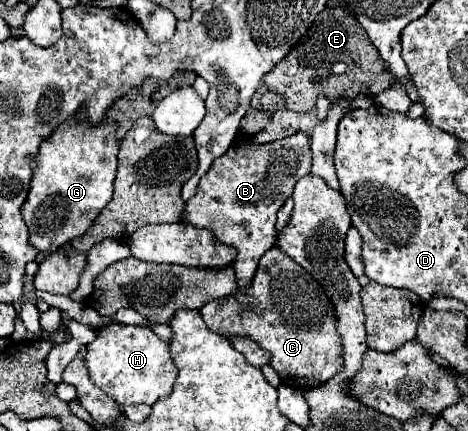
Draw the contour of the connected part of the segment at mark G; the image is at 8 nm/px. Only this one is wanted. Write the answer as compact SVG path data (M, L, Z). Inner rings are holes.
M68 122L68 126L60 126L60 130L52 134L52 142L44 142L44 146L40 146L36 178L32 178L32 190L28 194L28 202L24 204L24 222L28 222L32 246L36 246L40 252L48 252L82 236L92 226L100 210L112 200L112 184L118 164L116 154L116 126L96 126L96 130L84 130L80 122Z

